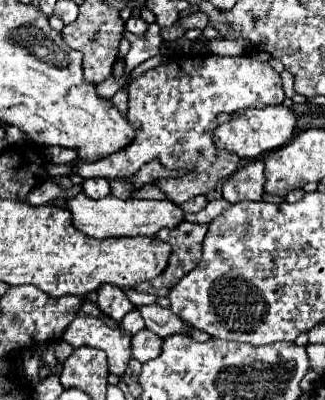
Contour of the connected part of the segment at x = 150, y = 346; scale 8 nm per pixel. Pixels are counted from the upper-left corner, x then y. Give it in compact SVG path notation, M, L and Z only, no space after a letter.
M143 329L137 335L133 335L133 357L141 363L147 363L149 359L161 355L161 345L163 339L155 337L155 333L151 333L149 329Z

